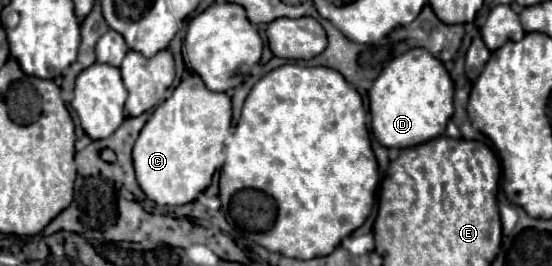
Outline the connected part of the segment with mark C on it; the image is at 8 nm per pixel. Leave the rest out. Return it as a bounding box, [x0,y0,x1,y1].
[133,72,231,206]

